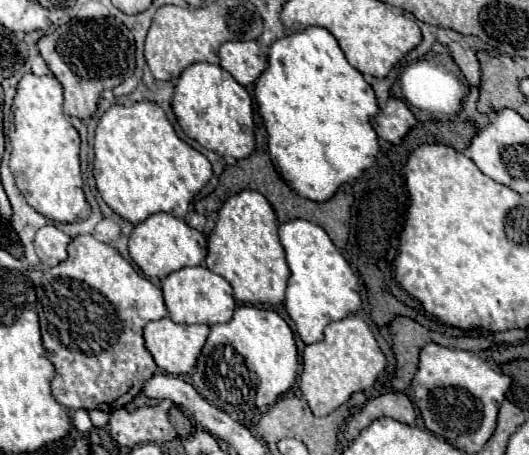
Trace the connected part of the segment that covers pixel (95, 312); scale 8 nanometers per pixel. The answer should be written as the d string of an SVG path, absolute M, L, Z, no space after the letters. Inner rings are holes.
M82 234L72 238L68 246L68 260L44 270L44 292L52 302L52 310L56 314L56 318L40 316L44 348L56 368L56 378L52 380L54 398L70 410L96 408L114 412L118 408L124 408L134 400L134 396L140 394L144 382L158 370L152 354L144 346L142 330L146 322L168 316L162 290L148 278L140 276L116 248L96 240L92 234Z

